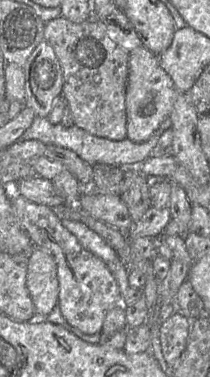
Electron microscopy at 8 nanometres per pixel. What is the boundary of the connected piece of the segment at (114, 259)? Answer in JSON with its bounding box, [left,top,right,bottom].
[61,220,129,296]

